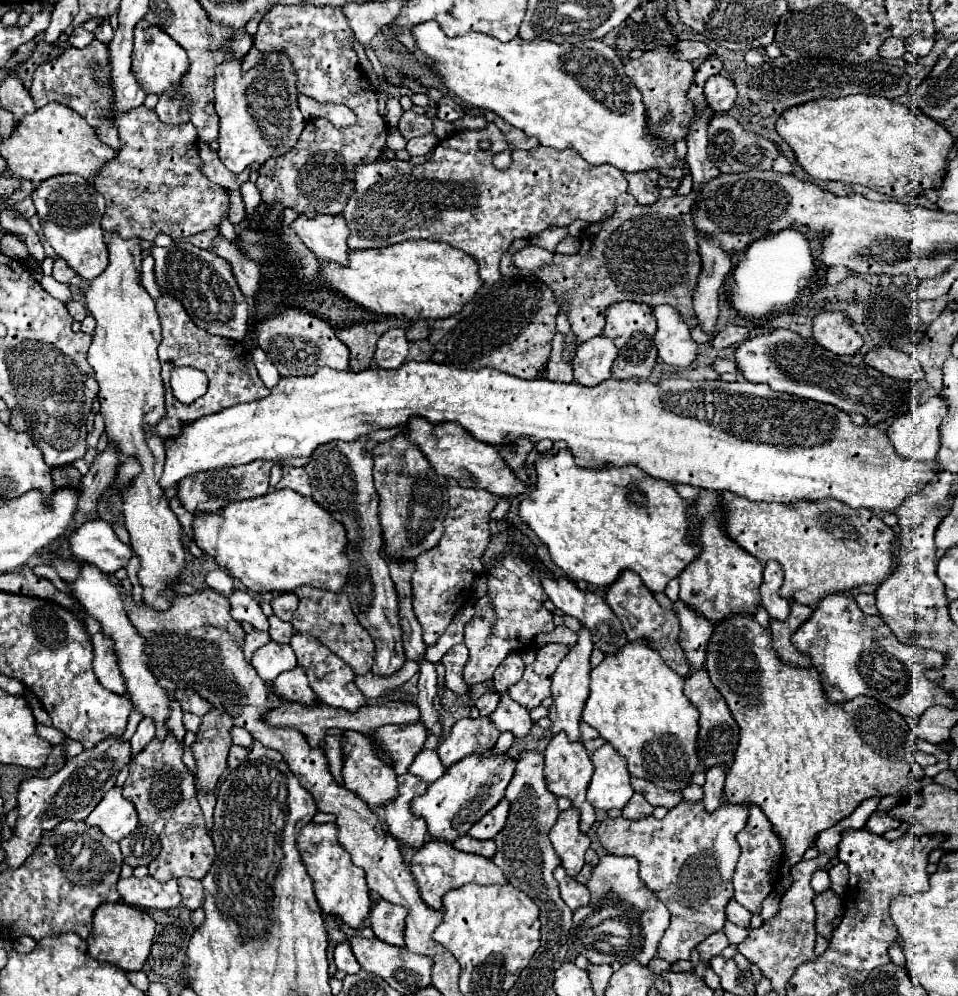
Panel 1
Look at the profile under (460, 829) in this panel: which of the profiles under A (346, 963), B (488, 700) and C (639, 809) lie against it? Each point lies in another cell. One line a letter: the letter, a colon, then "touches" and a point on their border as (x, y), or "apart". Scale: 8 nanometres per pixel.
A: apart
B: apart
C: apart

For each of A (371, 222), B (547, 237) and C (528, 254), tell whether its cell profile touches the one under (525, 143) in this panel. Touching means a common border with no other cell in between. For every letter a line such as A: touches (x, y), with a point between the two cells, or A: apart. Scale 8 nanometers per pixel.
A: touches (509, 142)
B: apart
C: apart

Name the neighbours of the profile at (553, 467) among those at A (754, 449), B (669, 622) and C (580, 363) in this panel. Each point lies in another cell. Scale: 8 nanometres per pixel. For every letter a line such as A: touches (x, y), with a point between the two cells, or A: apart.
A: touches (616, 465)
B: touches (637, 575)
C: apart

